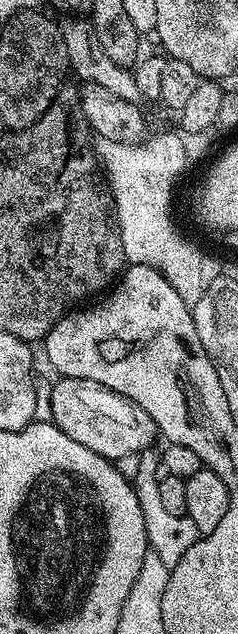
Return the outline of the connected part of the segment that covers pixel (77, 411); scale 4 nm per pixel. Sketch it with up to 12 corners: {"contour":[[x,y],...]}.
{"contour":[[58,377],[49,420],[117,463],[159,440],[132,399]]}

